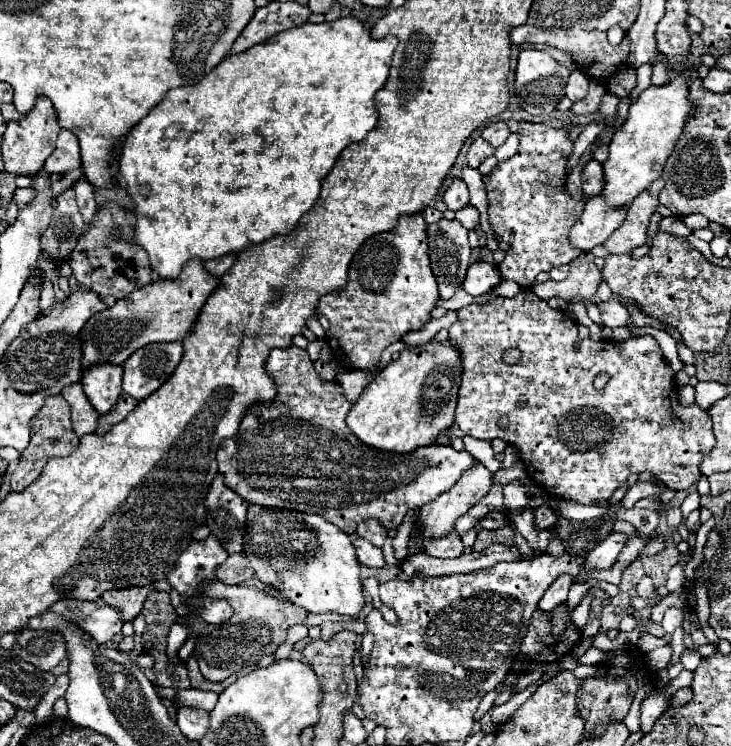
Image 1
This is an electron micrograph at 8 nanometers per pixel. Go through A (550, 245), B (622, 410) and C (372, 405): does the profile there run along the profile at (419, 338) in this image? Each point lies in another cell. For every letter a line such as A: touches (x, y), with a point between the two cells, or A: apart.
A: apart
B: touches (455, 321)
C: touches (419, 345)

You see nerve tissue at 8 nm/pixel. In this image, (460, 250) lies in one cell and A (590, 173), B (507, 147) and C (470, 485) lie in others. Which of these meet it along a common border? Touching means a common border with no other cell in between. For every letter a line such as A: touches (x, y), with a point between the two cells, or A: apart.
A: apart
B: apart
C: apart

